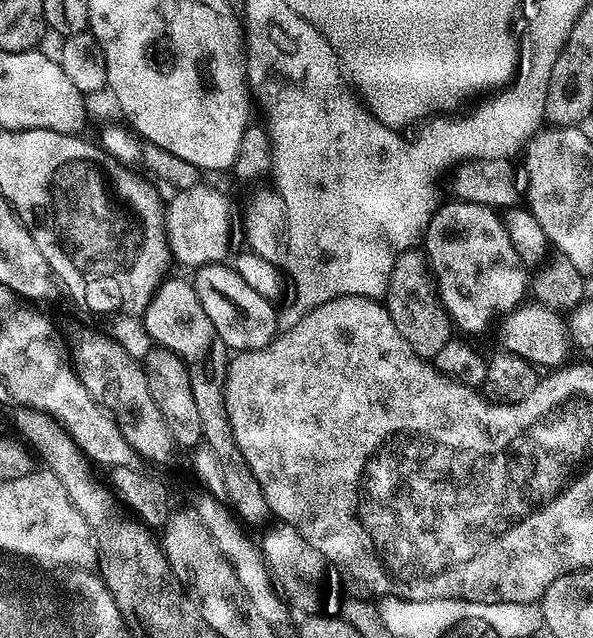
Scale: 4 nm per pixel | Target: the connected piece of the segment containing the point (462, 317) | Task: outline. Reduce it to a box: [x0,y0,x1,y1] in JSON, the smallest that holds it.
[423,200,527,333]

